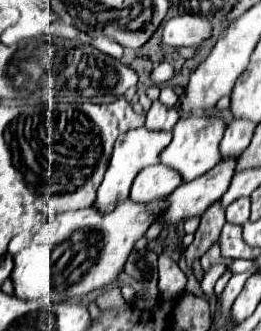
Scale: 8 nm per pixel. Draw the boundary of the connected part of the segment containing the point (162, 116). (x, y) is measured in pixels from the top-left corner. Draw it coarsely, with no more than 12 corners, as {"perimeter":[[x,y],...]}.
{"perimeter":[[155,100],[147,112],[149,130],[173,130],[181,114]]}

